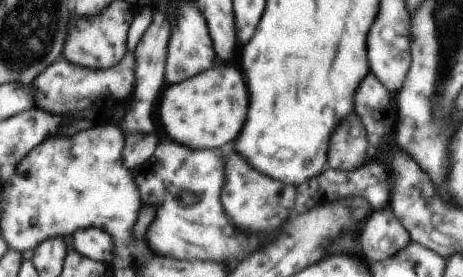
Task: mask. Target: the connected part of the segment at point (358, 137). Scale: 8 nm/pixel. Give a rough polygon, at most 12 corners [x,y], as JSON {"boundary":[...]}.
{"boundary":[[352,112],[330,138],[334,170],[360,168],[368,140]]}

